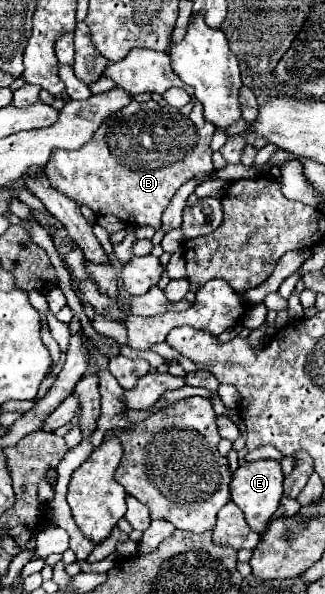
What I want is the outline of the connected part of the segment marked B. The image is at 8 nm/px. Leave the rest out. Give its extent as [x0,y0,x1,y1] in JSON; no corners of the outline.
[46,101,214,229]

